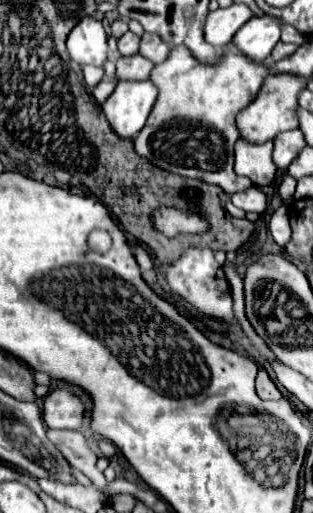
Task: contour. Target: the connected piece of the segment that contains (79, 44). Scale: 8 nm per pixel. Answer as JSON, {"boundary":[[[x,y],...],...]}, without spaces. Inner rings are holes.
{"boundary":[[[85,18],[67,38],[69,56],[79,66],[103,66],[107,62],[107,34],[99,20]]]}

